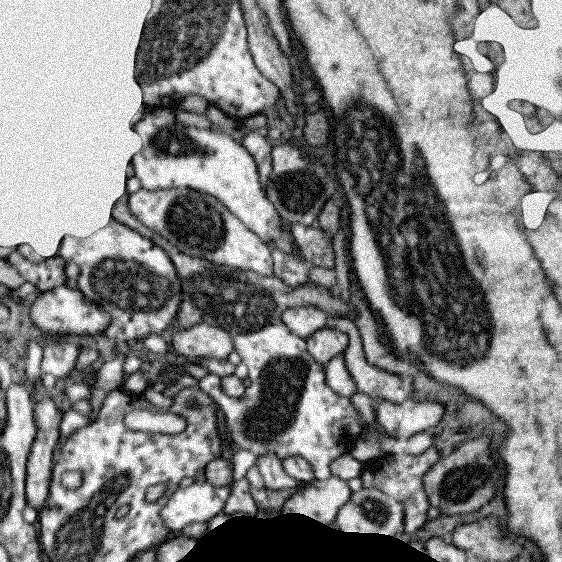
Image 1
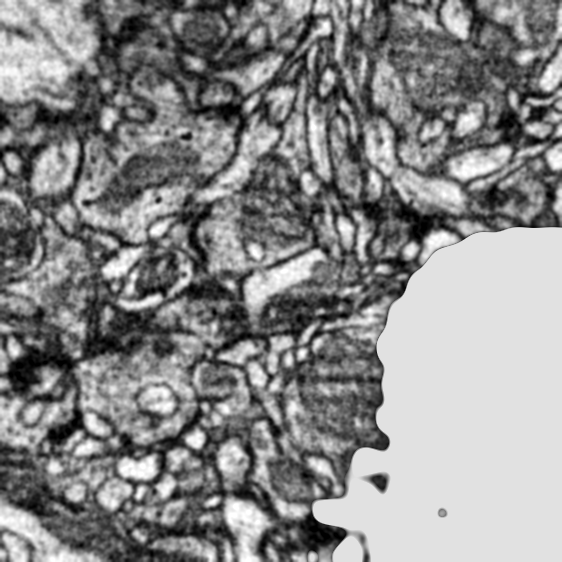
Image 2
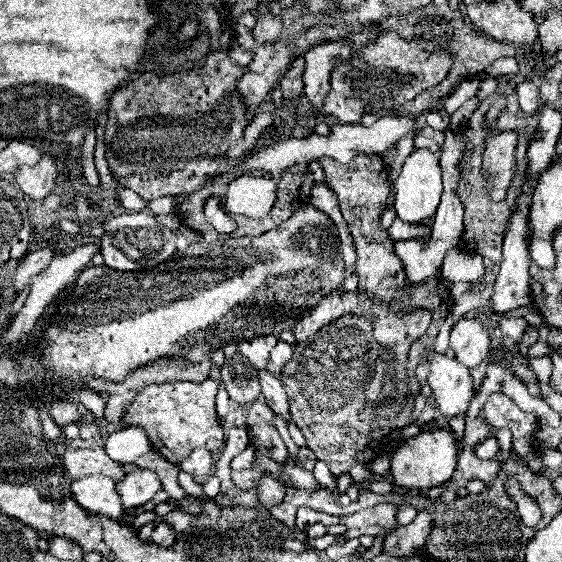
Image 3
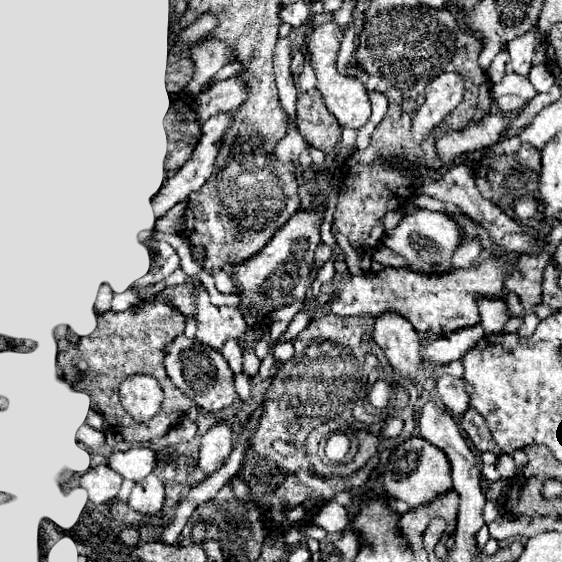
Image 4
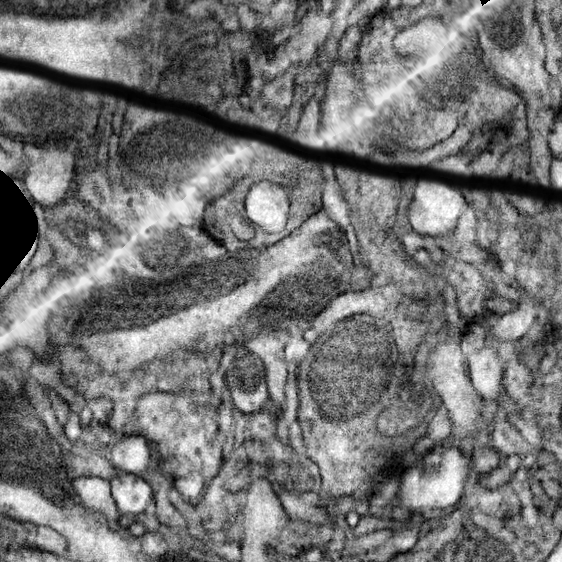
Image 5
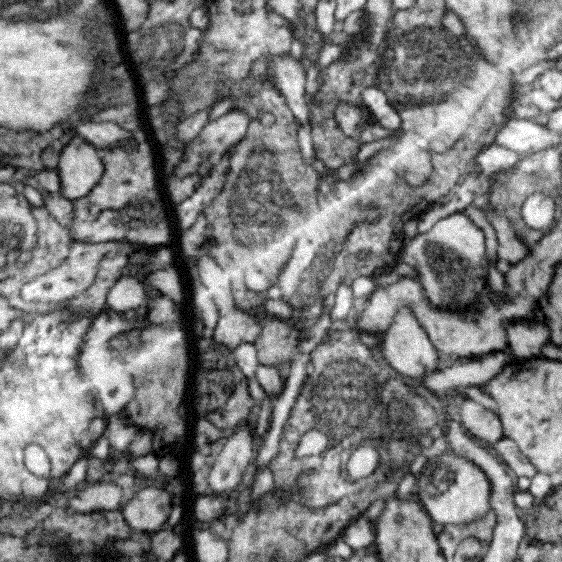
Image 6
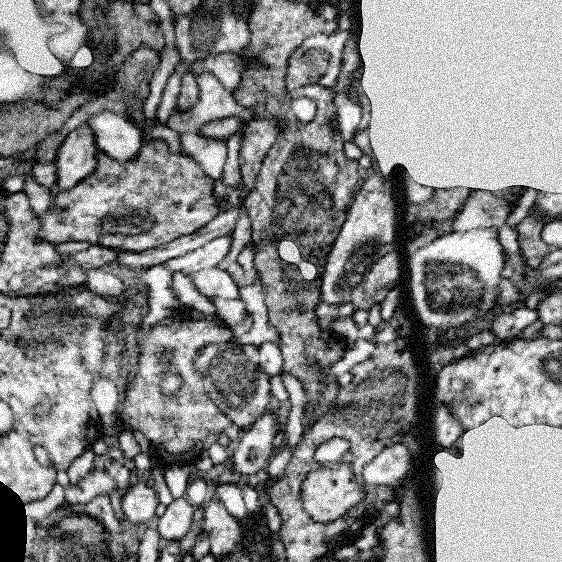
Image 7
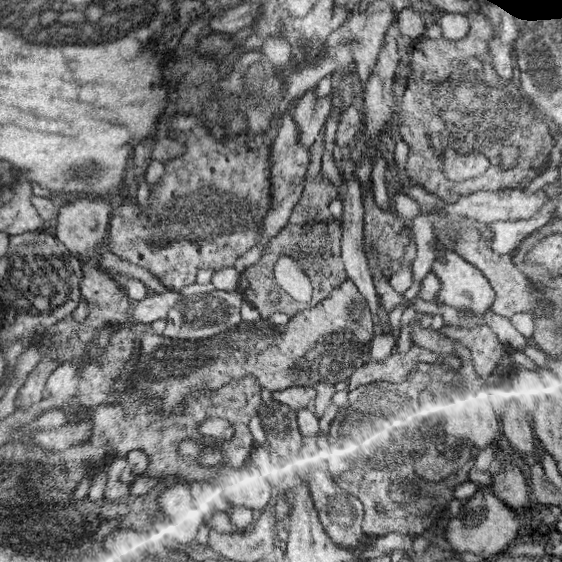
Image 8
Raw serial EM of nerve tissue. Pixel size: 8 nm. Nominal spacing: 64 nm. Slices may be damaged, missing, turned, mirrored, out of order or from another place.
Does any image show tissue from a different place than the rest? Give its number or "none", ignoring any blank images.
1

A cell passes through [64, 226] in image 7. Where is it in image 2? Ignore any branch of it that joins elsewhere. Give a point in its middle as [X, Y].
[152, 169]

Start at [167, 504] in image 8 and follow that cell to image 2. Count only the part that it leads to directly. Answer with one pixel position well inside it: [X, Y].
[148, 469]

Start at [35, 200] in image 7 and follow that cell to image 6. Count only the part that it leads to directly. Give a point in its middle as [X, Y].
[62, 210]

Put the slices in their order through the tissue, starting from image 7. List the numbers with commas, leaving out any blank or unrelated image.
7, 6, 4, 2, 8, 5, 3

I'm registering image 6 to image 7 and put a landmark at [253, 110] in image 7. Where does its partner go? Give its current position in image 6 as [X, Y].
[213, 117]

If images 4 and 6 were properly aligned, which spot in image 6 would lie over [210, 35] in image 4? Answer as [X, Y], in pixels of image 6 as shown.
[220, 61]

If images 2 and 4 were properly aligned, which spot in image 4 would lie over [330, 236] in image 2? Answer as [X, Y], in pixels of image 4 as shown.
[304, 202]

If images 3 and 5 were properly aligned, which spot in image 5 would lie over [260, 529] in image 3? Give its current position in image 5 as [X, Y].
[249, 555]

